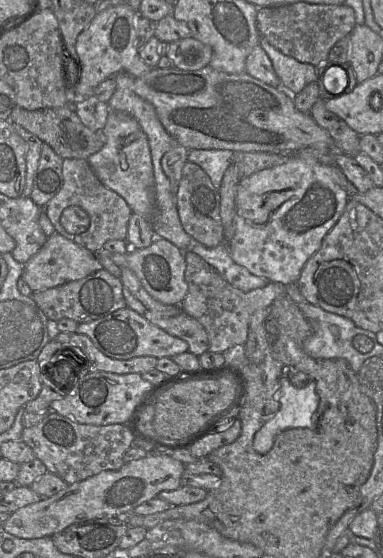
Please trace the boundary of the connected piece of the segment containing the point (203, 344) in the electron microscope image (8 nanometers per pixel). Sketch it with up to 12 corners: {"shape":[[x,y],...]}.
{"shape":[[147,310],[143,317],[187,342],[200,356],[209,349],[205,328],[181,312],[163,317]]}

